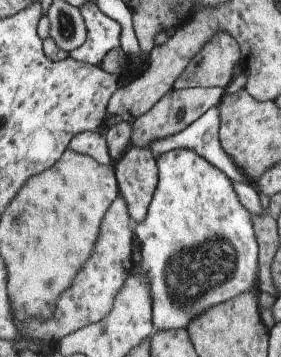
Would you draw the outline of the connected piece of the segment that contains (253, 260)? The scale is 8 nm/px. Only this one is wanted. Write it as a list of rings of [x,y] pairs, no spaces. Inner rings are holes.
[[[171,150],[161,154],[156,161],[159,175],[155,193],[146,218],[132,228],[141,244],[139,271],[149,280],[153,300],[151,319],[156,331],[185,329],[211,306],[246,291],[252,291],[258,302],[258,243],[251,214],[240,204],[232,181],[193,150]]]

